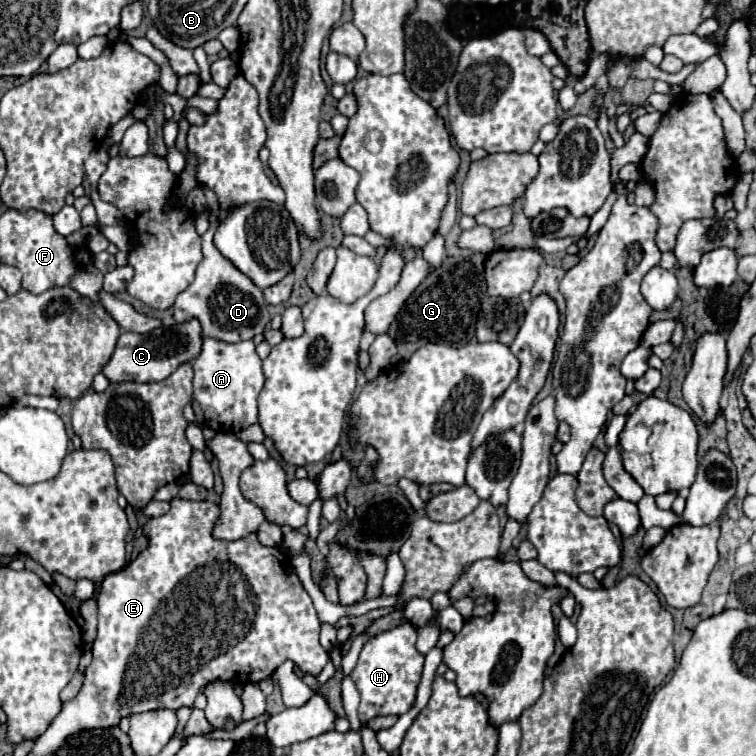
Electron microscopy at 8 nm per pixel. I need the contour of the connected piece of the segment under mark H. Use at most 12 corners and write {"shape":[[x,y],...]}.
{"shape":[[404,622],[370,638],[352,672],[360,722],[406,714],[424,656]]}

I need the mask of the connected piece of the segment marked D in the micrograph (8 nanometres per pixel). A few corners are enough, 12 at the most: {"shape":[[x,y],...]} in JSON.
{"shape":[[202,236],[174,320],[222,342],[264,332],[262,290]]}

